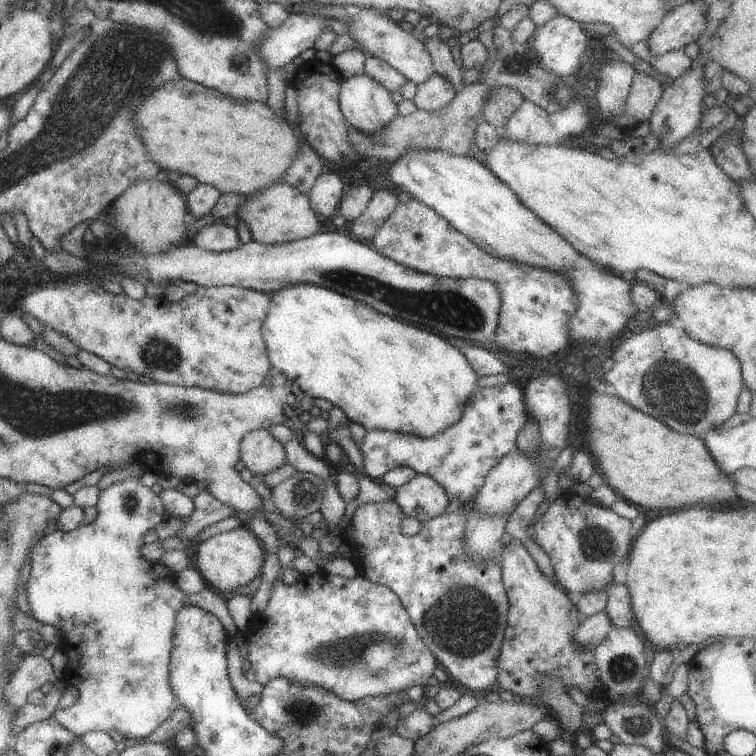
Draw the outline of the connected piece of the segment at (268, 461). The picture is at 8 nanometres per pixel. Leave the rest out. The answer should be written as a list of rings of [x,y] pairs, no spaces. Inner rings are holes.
[[[253,429],[244,434],[238,444],[238,457],[245,468],[257,476],[279,468],[285,459],[283,446],[267,429]]]

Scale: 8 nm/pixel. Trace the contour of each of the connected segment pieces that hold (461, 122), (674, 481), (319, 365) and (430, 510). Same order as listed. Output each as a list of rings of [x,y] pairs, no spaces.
[[[475,83],[461,87],[444,107],[436,111],[415,109],[407,116],[397,115],[386,127],[375,135],[367,135],[348,126],[350,149],[359,157],[375,156],[379,160],[392,162],[407,151],[441,151],[462,157],[469,156],[469,148],[474,143],[476,122],[484,105],[484,97],[490,92],[489,86]]]
[[[590,392],[585,396],[585,446],[587,452],[594,458],[595,466],[605,484],[615,494],[631,500],[637,506],[649,510],[677,510],[683,506],[695,506],[697,502],[705,502],[707,506],[725,504],[735,496],[733,482],[721,474],[707,454],[701,440],[685,434],[677,434],[661,424],[656,418],[635,410],[620,398],[611,397],[605,393]]]
[[[296,283],[268,295],[270,296],[270,306],[266,318],[263,319],[260,335],[263,342],[265,342],[271,369],[281,373],[286,378],[287,383],[297,390],[298,394],[304,394],[309,399],[324,398],[327,402],[331,402],[333,406],[340,408],[349,422],[361,424],[367,431],[377,429],[391,431],[392,433],[409,433],[421,438],[432,437],[447,429],[448,426],[455,424],[461,418],[464,408],[471,402],[473,391],[479,388],[477,384],[479,377],[465,360],[461,349],[453,346],[445,337],[437,333],[424,329],[418,330],[415,326],[409,326],[409,324],[394,320],[362,302],[317,285]]]
[[[417,474],[394,488],[392,500],[405,517],[412,516],[421,522],[443,513],[449,502],[443,486],[430,476]]]

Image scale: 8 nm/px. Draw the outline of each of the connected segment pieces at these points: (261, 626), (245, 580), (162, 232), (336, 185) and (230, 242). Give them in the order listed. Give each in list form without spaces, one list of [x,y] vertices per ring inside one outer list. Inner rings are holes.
[[[320,569],[291,585],[274,582],[265,608],[250,619],[243,635],[247,642],[245,658],[255,675],[254,685],[260,688],[268,680],[281,677],[305,685],[313,684],[349,702],[398,693],[412,685],[423,686],[438,665],[417,636],[393,591],[372,583],[361,574],[347,579]]]
[[[239,525],[232,530],[215,534],[200,542],[195,550],[195,566],[202,579],[221,596],[229,596],[235,588],[248,584],[259,577],[265,550],[247,526]]]
[[[155,177],[135,181],[110,203],[112,222],[120,236],[142,255],[164,253],[185,239],[186,204],[174,187],[159,182]]]
[[[333,172],[320,174],[305,193],[309,208],[317,216],[333,216],[345,188]]]
[[[216,219],[214,223],[205,225],[197,231],[193,236],[193,244],[206,251],[217,252],[228,251],[241,245],[235,227]]]

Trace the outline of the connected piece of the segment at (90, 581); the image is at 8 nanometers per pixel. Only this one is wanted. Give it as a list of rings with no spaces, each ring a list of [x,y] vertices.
[[[127,479],[118,483],[113,483],[107,488],[99,491],[95,506],[96,515],[91,523],[79,525],[69,532],[59,532],[57,530],[41,537],[33,545],[29,554],[29,577],[25,587],[25,600],[29,614],[41,625],[49,624],[55,626],[63,634],[60,650],[65,653],[67,664],[63,670],[62,682],[67,688],[69,685],[77,689],[77,700],[65,709],[55,708],[51,717],[64,729],[69,730],[74,735],[81,736],[89,731],[109,731],[119,732],[129,742],[143,740],[152,733],[171,713],[177,708],[178,702],[174,697],[168,679],[168,662],[170,657],[171,637],[174,629],[176,614],[182,609],[183,603],[188,598],[188,594],[181,592],[171,581],[171,571],[160,566],[157,562],[149,562],[141,553],[140,548],[143,543],[141,536],[149,528],[153,528],[158,522],[163,520],[165,512],[159,495],[151,492],[149,487],[143,486],[139,479]]]

